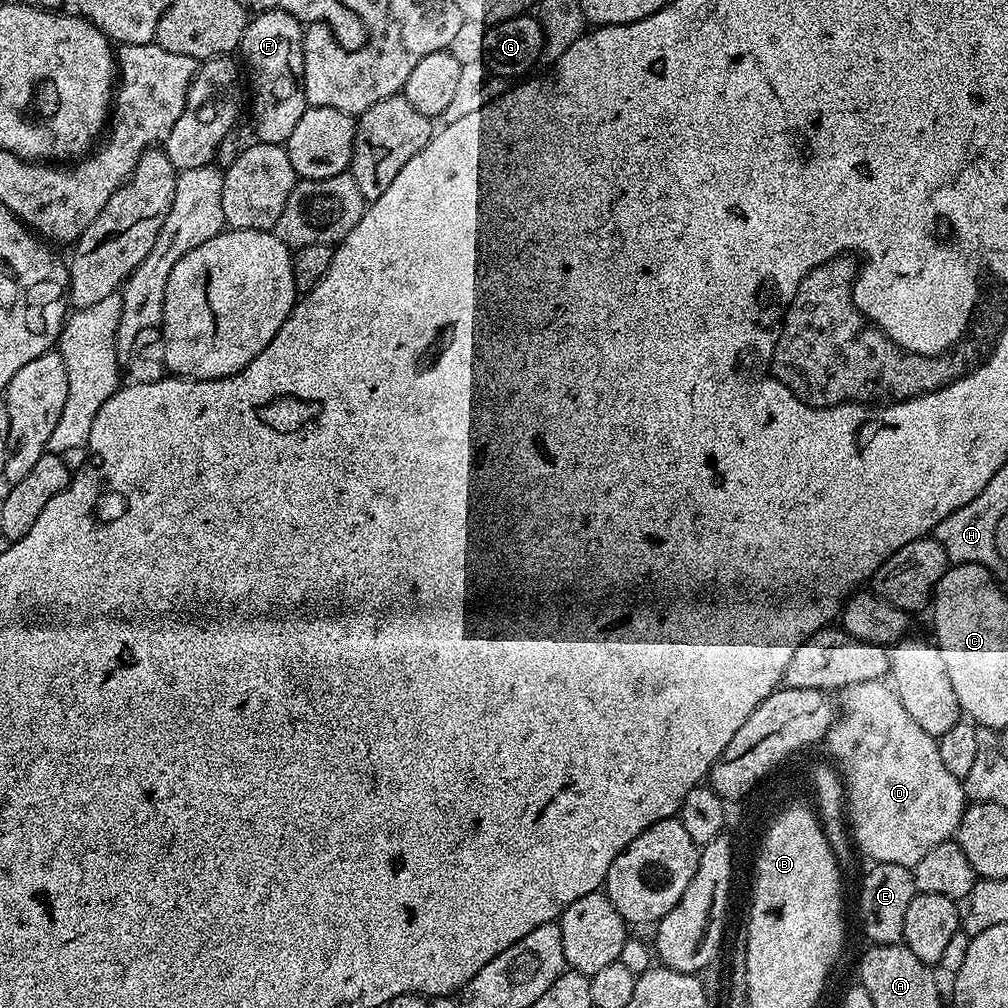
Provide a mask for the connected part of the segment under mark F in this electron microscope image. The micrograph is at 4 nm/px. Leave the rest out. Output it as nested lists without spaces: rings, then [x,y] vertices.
[[[265,9],[261,13],[249,19],[238,49],[246,64],[247,81],[250,80],[250,123],[259,143],[285,145],[308,107],[301,82],[304,74],[304,28],[286,11]]]

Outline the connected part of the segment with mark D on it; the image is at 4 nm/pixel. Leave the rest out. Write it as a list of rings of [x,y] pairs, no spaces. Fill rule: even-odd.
[[[884,680],[847,684],[839,689],[838,715],[828,728],[827,755],[844,784],[846,820],[855,847],[878,864],[901,864],[912,868],[934,846],[955,837],[966,807],[964,785],[942,763],[937,737],[926,734],[898,698],[895,688]]]

